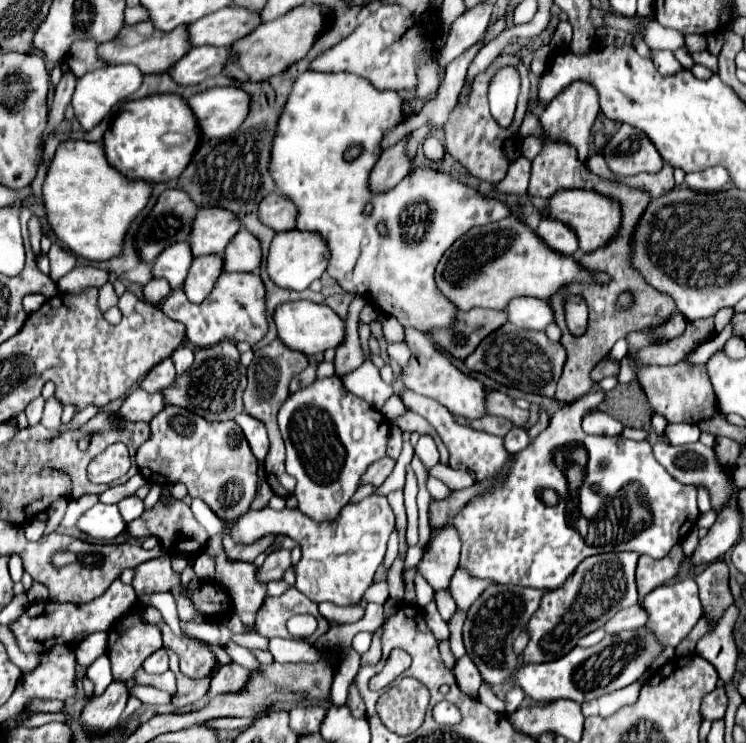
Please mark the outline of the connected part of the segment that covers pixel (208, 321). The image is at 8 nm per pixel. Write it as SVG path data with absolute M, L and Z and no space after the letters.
M224 272L218 280L208 298L200 304L188 302L184 290L172 290L172 294L162 302L162 312L178 320L186 326L186 338L196 348L214 346L222 340L234 340L234 342L248 342L254 346L260 342L268 332L266 322L266 308L264 308L266 290L258 274L244 272L244 274L228 274Z

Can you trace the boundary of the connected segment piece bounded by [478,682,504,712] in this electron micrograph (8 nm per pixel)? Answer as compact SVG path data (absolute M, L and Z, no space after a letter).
M486 682L482 684L478 696L480 696L480 702L486 704L490 710L494 710L494 712L504 712L504 702L502 702L494 692L490 692L490 688L488 688Z

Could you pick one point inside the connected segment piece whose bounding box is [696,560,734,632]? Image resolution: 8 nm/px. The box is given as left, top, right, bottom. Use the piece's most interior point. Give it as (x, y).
(715, 594)

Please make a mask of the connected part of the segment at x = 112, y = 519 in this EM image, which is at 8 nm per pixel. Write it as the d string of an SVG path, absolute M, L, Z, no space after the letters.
M98 502L90 510L86 510L78 518L76 528L94 540L110 540L110 538L116 538L122 530L126 530L126 526L120 518L118 506L102 504L102 502Z

